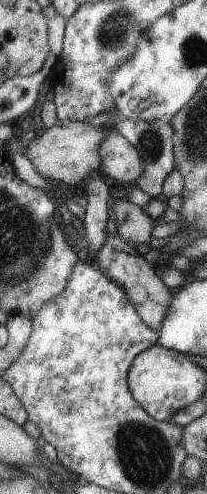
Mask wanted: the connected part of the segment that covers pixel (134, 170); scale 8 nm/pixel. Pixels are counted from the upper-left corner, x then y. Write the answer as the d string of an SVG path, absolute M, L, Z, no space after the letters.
M110 125L107 136L99 146L102 160L100 175L120 184L134 185L143 173L142 154L137 147Z

